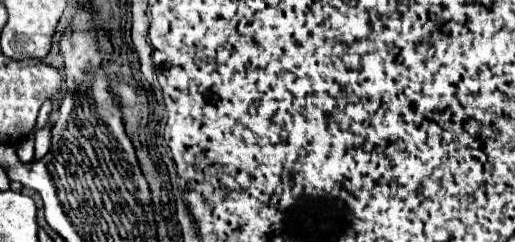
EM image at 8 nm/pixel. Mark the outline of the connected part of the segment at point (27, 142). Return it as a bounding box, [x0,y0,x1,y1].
[16,131,34,163]

